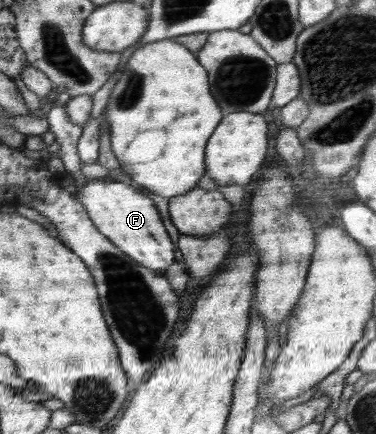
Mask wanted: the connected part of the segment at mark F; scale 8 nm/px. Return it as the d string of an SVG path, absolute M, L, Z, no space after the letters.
M110 178L91 179L85 188L78 188L77 195L88 208L89 216L99 231L138 264L164 272L175 263L175 246L157 214L157 208L153 206L153 200L147 195L129 184Z

